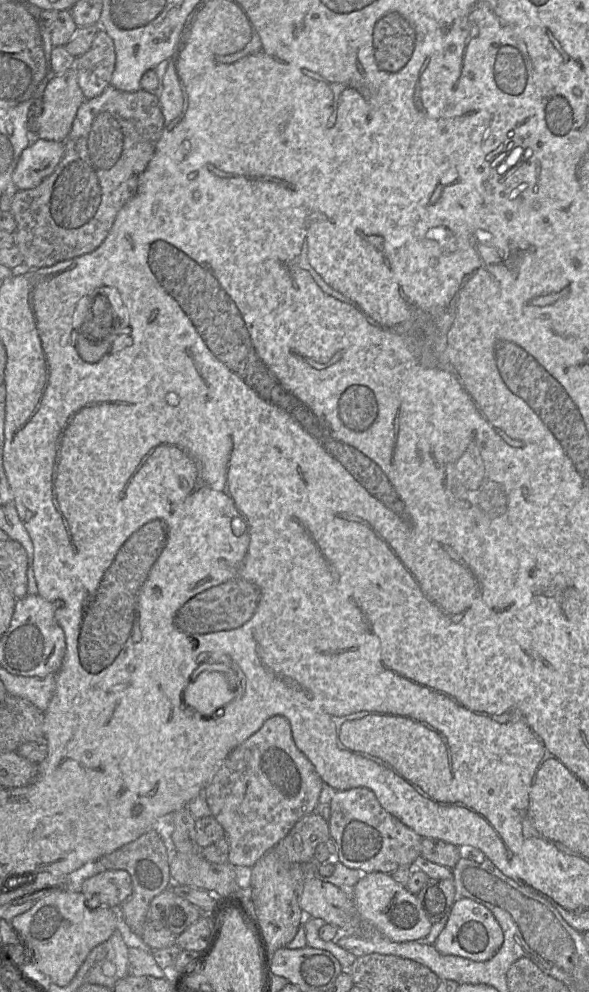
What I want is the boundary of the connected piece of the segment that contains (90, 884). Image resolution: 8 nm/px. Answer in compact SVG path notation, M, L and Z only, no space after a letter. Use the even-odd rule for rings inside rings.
M105 870L81 883L89 907L121 906L132 890L131 876L125 870Z

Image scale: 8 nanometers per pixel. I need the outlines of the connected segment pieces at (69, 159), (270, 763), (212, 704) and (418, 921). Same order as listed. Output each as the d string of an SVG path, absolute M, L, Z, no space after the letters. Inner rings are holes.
M109 85L99 96L85 99L64 141L64 155L54 171L37 187L17 190L13 196L10 211L17 229L12 234L23 256L23 264L39 269L96 250L109 234L120 209L136 194L139 176L154 155L163 127L159 97L143 89L125 92Z
M282 716L267 719L256 733L230 752L205 787L211 816L222 826L229 842L227 862L240 872L248 872L301 818L315 812L323 783L312 763L295 745L288 720Z
M203 671L192 681L184 691L184 702L203 717L214 717L218 709L224 708L236 697L233 687L230 689L229 683L223 673L219 671Z
M363 873L354 887L353 901L361 919L394 942L422 940L432 927L416 896L396 882L391 873Z

